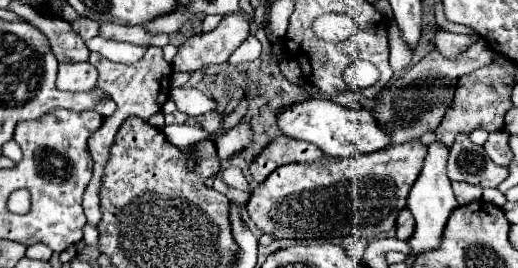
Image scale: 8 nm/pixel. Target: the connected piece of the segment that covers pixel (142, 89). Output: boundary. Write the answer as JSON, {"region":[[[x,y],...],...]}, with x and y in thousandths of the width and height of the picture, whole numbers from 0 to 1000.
{"region":[[[286,175],[278,220],[270,220],[259,243],[236,243],[236,235],[216,235],[205,213],[197,213],[193,198],[174,198],[174,235],[189,257],[189,310],[185,325],[205,340],[205,354],[228,392],[224,414],[201,444],[197,474],[174,504],[170,519],[170,563],[178,578],[181,601],[181,646],[178,668],[162,713],[162,802],[170,810],[170,832],[189,840],[193,832],[193,668],[197,668],[197,631],[208,601],[208,571],[212,571],[212,541],[220,526],[220,504],[228,496],[232,466],[239,459],[243,437],[263,429],[263,437],[293,437],[297,422],[313,414],[313,392],[324,369],[328,347],[328,280],[332,280],[332,250],[328,235],[317,228],[313,213],[313,183],[305,175]]]}

